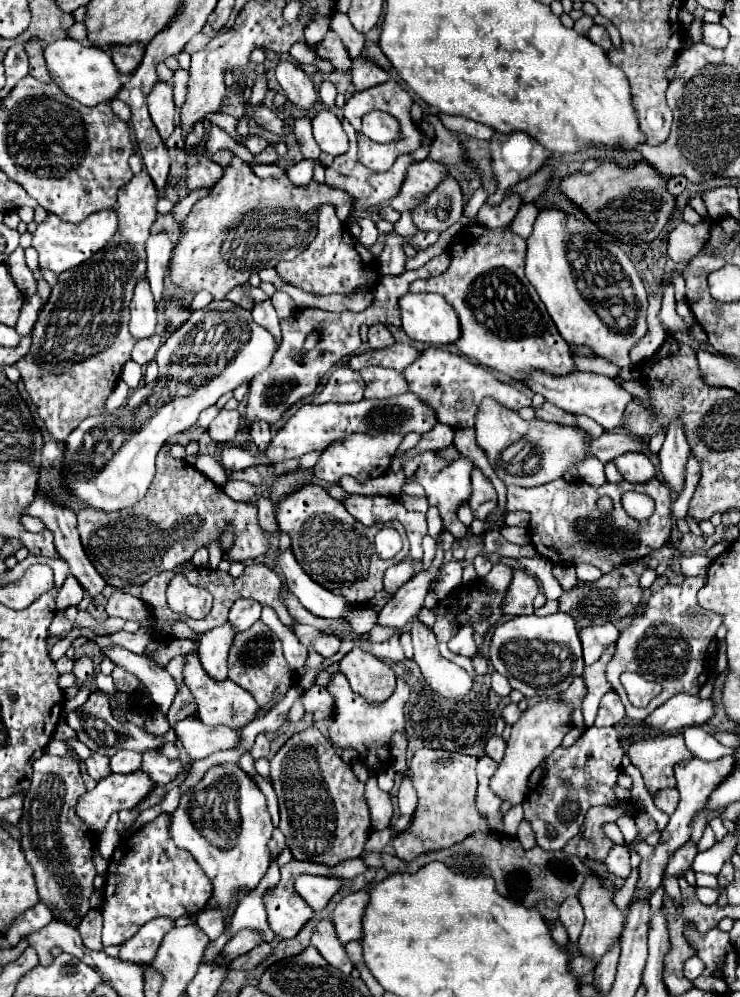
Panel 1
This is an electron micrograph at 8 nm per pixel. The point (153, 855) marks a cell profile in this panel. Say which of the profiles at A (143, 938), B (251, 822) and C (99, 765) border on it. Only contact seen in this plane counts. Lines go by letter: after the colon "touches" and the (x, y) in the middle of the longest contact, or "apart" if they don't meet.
A: touches (146, 923)
B: touches (191, 855)
C: apart

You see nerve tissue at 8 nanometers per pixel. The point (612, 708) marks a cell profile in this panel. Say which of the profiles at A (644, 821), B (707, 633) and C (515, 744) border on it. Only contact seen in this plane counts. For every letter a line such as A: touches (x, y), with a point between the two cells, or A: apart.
A: apart
B: touches (621, 701)
C: apart

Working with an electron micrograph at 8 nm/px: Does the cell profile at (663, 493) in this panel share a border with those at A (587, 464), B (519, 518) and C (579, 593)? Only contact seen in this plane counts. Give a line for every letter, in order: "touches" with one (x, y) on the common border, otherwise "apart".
A: touches (591, 484)
B: touches (523, 511)
C: touches (622, 564)

